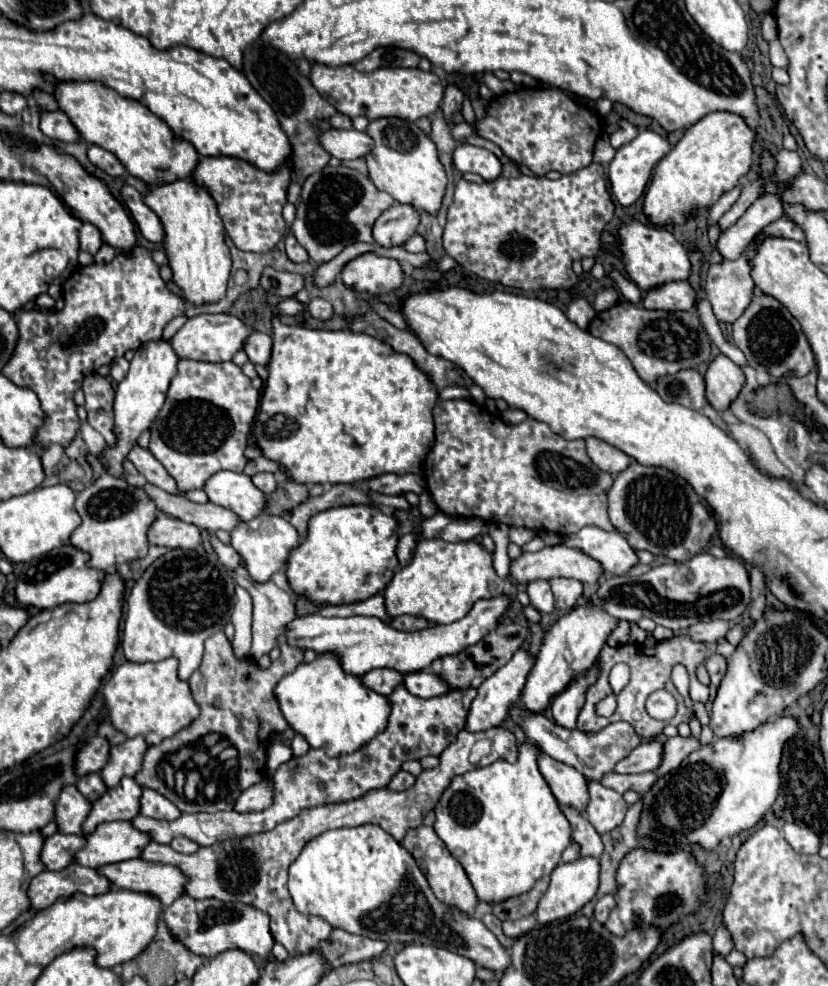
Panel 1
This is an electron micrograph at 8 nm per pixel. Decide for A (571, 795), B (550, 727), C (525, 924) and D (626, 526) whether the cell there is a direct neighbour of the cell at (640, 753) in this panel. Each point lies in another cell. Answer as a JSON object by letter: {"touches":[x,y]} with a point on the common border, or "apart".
{"A":"apart","B":{"touches":[625,755]},"C":"apart","D":"apart"}

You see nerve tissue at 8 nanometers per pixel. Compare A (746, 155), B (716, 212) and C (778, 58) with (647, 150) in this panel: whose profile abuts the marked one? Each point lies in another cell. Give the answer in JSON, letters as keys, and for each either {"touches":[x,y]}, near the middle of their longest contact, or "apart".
{"A":{"touches":[653,171]},"B":"apart","C":"apart"}

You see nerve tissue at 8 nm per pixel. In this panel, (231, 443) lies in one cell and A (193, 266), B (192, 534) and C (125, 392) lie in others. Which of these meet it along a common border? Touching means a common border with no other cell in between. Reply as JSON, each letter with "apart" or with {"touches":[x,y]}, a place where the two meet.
{"A":"apart","B":"apart","C":{"touches":[166,394]}}

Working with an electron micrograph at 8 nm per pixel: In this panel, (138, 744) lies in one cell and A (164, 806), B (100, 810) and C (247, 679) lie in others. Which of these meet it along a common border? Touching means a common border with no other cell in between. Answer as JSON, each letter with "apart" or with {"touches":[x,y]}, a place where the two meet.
{"A":"apart","B":{"touches":[120,780]},"C":{"touches":[141,762]}}

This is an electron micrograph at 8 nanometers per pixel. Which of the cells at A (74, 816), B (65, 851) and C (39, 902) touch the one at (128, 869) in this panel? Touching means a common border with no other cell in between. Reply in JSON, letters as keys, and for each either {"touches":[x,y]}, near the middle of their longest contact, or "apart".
{"A":"apart","B":"apart","C":{"touches":[104,877]}}

